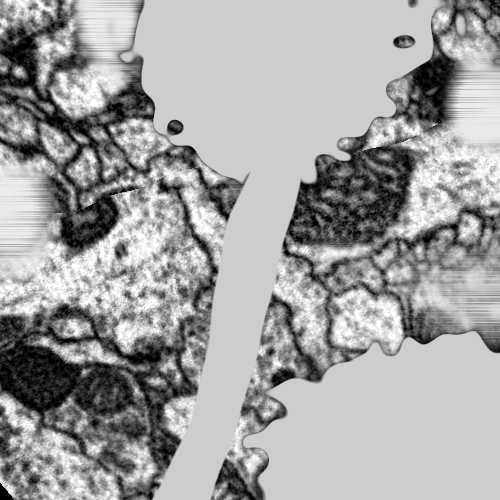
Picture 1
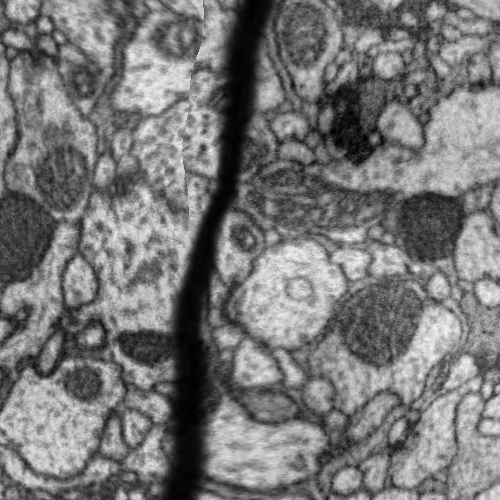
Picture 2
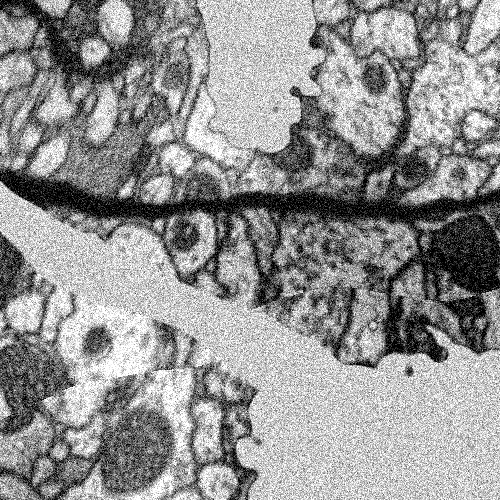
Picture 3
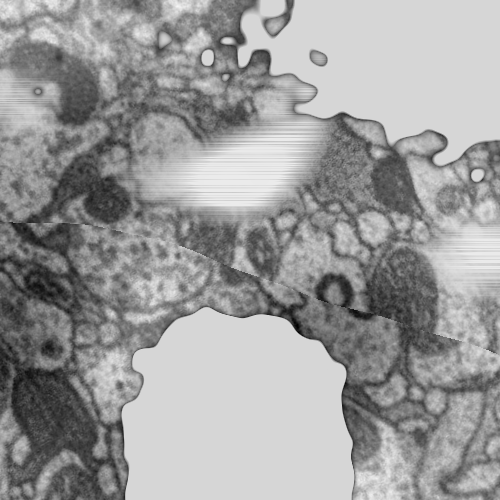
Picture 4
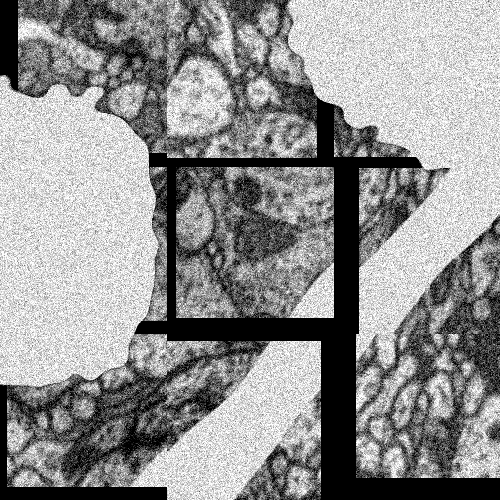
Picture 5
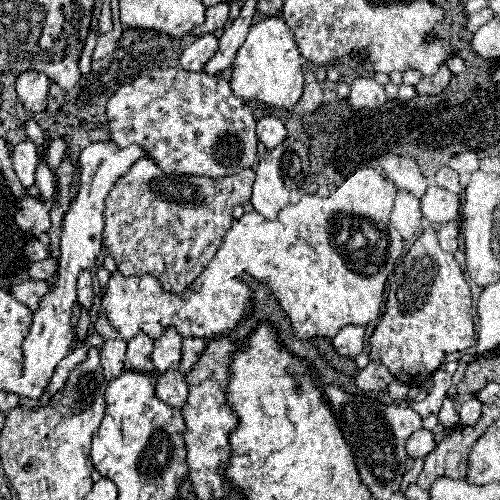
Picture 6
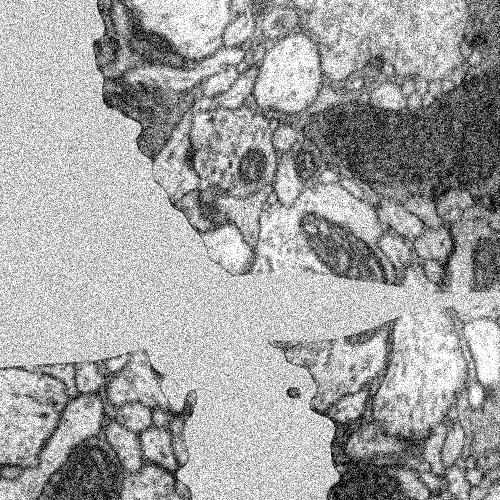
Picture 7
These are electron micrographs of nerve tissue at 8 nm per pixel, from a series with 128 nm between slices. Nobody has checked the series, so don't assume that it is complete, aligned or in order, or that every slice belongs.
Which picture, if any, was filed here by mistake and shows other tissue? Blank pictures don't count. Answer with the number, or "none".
none

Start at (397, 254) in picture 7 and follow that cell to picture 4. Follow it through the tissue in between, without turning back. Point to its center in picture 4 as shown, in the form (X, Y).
(347, 242)

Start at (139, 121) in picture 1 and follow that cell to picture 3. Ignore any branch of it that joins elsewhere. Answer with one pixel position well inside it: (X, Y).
(209, 416)

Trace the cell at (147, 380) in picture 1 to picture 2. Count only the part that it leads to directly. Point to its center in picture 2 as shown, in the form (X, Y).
(106, 172)

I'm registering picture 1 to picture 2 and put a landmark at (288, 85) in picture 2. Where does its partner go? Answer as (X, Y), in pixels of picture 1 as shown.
(407, 303)

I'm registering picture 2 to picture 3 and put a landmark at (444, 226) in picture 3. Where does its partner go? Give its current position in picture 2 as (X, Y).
(51, 217)

